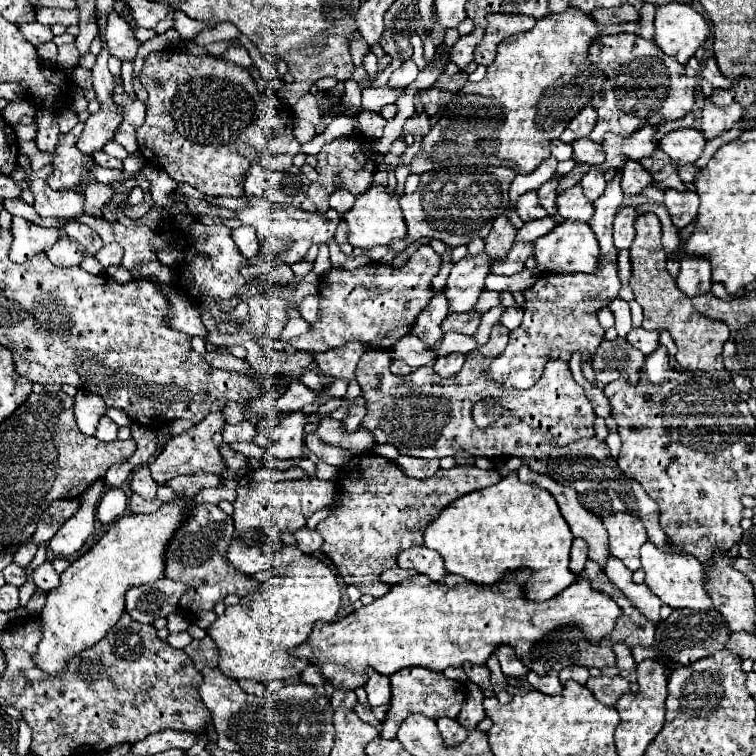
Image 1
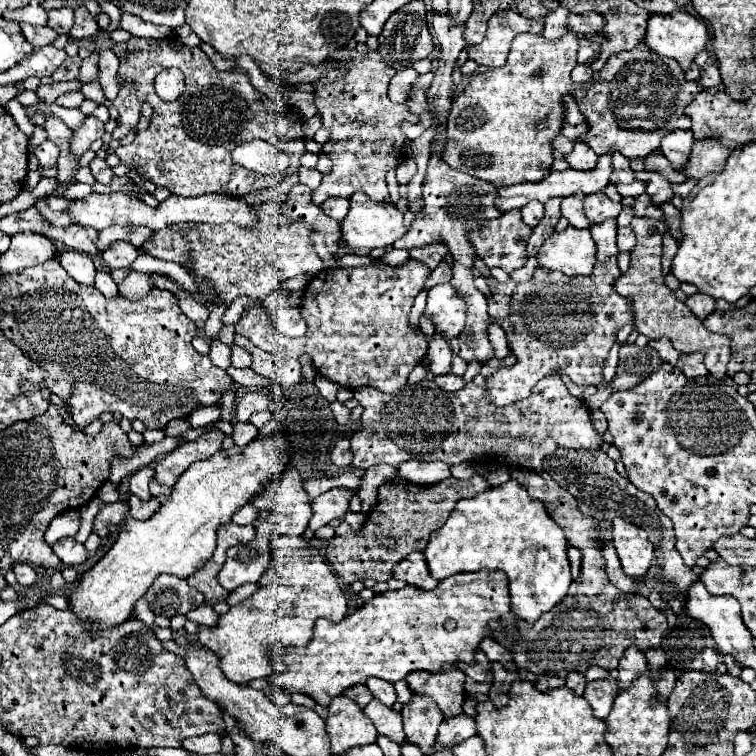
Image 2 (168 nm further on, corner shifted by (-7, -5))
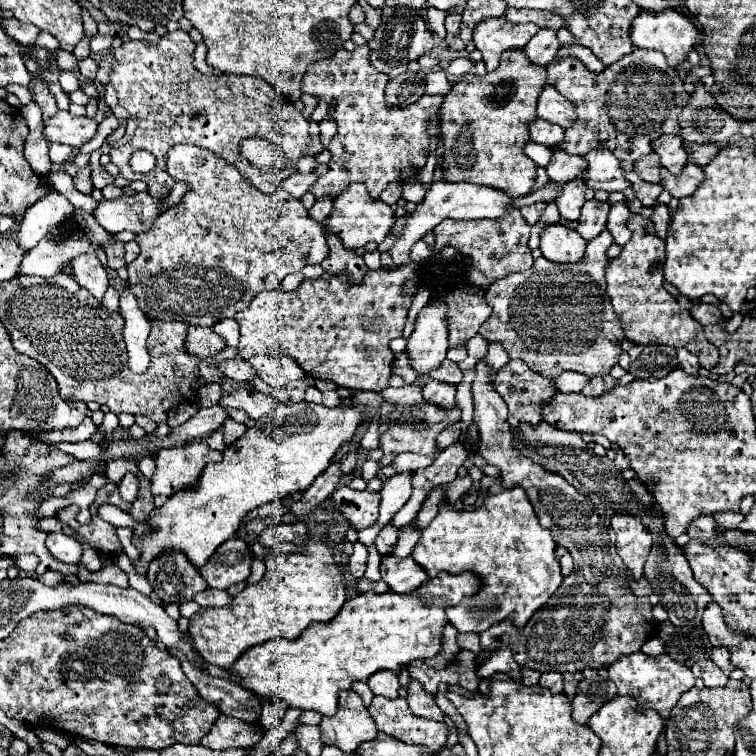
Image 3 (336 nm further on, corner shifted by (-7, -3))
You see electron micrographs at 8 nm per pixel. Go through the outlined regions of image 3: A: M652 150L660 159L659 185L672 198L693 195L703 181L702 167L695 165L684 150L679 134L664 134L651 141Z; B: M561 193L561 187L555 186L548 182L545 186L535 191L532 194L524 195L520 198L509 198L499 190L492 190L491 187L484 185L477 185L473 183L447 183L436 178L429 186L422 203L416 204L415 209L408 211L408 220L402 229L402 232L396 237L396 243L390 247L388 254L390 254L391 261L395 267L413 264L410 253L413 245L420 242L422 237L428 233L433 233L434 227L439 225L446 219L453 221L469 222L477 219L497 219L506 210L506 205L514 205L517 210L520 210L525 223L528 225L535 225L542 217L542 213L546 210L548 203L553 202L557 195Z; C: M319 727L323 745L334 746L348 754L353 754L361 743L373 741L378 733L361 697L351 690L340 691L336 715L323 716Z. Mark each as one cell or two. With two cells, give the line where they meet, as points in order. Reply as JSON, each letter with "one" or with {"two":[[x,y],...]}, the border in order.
{"A":{"two":[[690,159],[688,164],[677,175],[664,167],[662,168]]},"B":{"two":[[547,203],[542,201],[526,203],[518,209]]},"C":"one"}

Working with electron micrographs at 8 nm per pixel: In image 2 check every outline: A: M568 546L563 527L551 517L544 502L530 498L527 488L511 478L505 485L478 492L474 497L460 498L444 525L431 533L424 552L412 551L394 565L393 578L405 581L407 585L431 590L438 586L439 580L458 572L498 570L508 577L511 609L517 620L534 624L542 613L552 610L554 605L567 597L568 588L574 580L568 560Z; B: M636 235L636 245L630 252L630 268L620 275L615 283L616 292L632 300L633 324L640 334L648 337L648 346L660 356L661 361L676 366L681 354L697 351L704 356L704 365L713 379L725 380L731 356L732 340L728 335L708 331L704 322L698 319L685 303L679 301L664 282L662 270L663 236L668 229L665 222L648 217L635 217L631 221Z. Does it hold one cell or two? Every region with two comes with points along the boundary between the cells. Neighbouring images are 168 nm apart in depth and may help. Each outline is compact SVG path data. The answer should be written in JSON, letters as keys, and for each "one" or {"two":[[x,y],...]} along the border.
{"A":{"two":[[424,552],[423,556],[427,567],[430,573],[438,580]]},"B":{"two":[[649,340],[666,336],[680,354]]}}

